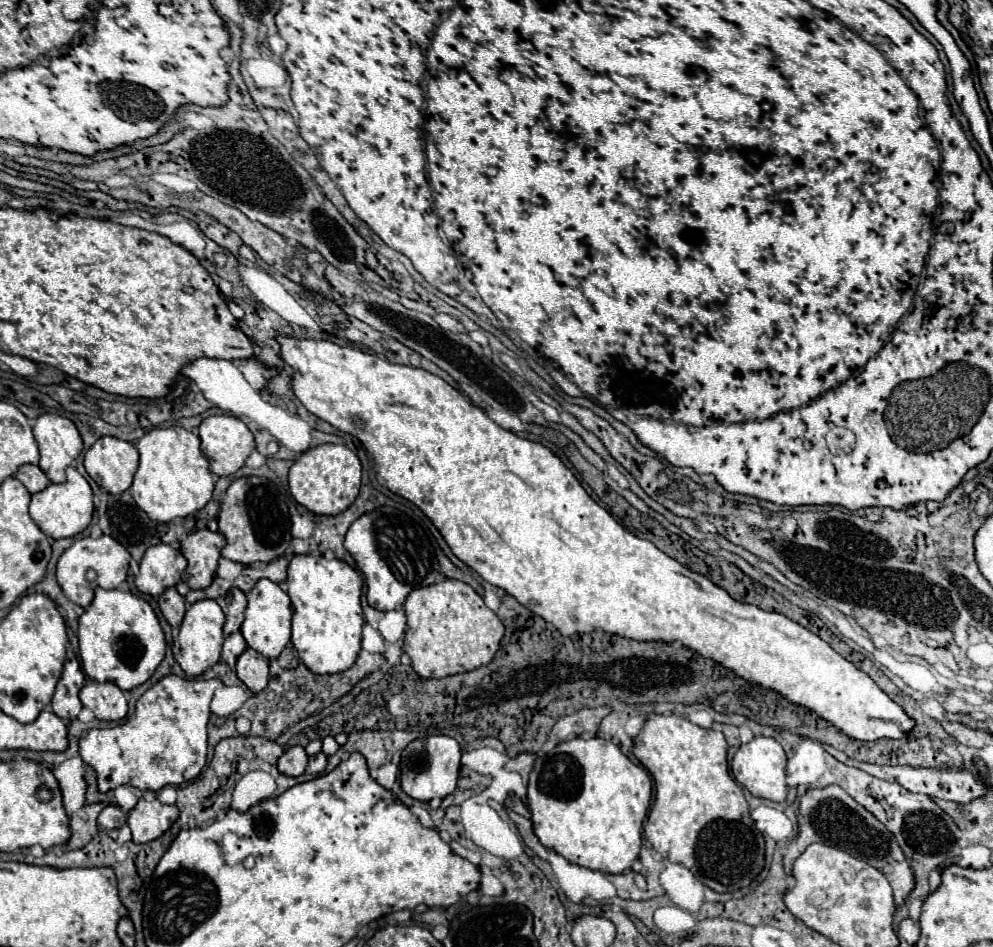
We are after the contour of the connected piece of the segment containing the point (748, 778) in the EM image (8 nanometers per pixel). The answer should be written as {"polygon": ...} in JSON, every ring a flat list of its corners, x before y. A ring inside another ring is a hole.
{"polygon":[[754,737,750,743,740,745,738,753,732,759,732,773,734,779,746,787,754,797,770,799,776,803,786,801,788,787,786,787,786,753,778,741,772,737]]}

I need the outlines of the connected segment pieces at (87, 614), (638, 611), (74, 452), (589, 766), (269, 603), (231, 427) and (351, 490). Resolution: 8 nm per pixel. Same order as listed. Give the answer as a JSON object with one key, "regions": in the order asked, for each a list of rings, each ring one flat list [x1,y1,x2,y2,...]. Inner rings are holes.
{"regions":[[[94,589,94,601,80,617,78,641,86,675,98,683,110,681,122,691,130,691,148,681,166,653,164,631,152,607,142,597,120,589]],[[278,335,276,341,280,343,280,359,292,371,292,383,290,383,292,391,302,401,302,405,310,413,314,413,316,417,320,417,320,419,328,421,330,425,334,425,336,429,358,437,362,441,362,445,366,447,366,451,372,451,372,457,374,457,374,463,376,463,374,465,376,479,378,479,380,485,388,487,392,493,412,501,418,509,422,509,424,515,442,533,442,537,450,545,452,553,460,561,464,561,468,567,478,571,484,581,504,589,506,593,516,597,524,607,528,607,532,613,536,613,542,619,546,619,548,623,552,623,564,637,570,637,574,633,590,633,592,629,602,629,606,633,614,633,614,635,636,639,636,641,666,641,666,643,682,641,684,647,688,647,692,651,698,651,700,655,704,655,708,659,714,659,716,663,732,669,734,673,738,673,748,683,762,685,766,689,774,689,782,697,786,697,788,701,816,711,820,717,824,717,834,727,844,731,848,737,858,739,858,741,876,741,876,739,884,739,884,737,902,739,914,727,914,721,904,713,904,709,900,705,896,705,864,671,856,669,850,661,846,661,842,655,838,655,816,633,804,629,802,625,798,625,796,621,780,615,780,613,768,613,768,611,762,611,756,605,746,605,746,603,734,601,724,589,716,587,704,575,692,573,690,569,680,565,676,559,662,553,654,543,650,543,646,539,640,539,640,537,632,535,630,531,626,531,608,511,604,511,598,503,594,503,590,499,590,495,584,491,584,487,578,483,578,479,572,475,572,471,548,447,544,447,540,443,534,443,534,441,528,441,528,439,522,439,516,433,498,427,482,409,472,405,458,389,450,387,444,379,428,373,426,369,414,369,414,367,408,367,408,365,396,365,396,363,386,361,384,355,366,353,366,351,356,349,356,347,342,347,342,345,336,345,336,343,326,341,326,339,294,339,294,337,280,337],[352,417,360,417,364,421,364,427,358,429,354,425]],[[46,413,36,419,34,437,40,447,40,469,52,483,64,483,64,469,84,449,76,425,66,417]],[[576,737,556,745,548,755,536,759,528,783,528,809,540,843,574,865,614,875,628,871,640,855,642,821,651,797,648,771,600,737]],[[260,579,254,585,254,589,248,593,248,609,246,609,246,617,242,621,242,627,240,627,248,647,256,649,266,659,278,657,282,653,282,649,288,645,288,641,290,641,292,613,294,613,292,611,292,601,290,601,288,593,282,591,278,587,278,583,272,583,268,579]],[[210,415,200,427,202,453,210,461,214,475,234,475,256,449,252,431,234,415]],[[328,443,328,445,318,445,304,451,294,461,294,465,290,467,288,485,290,485,292,497,300,505,308,507,312,513,338,515,354,503,361,486,361,472,361,462,354,451,350,451,346,445]]]}

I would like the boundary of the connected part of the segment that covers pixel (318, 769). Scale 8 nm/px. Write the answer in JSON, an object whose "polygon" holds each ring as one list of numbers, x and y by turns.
{"polygon":[[318,753,314,757,310,757,310,763,308,763,308,771,314,773,314,775,320,775,324,769,326,769,326,761,328,757,324,753]]}

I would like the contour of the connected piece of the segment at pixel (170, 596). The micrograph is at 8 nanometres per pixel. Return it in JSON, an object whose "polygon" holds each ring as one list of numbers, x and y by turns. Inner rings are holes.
{"polygon":[[170,587,158,597,158,605,160,605,162,615,166,617,166,621,172,625,172,629,176,633,182,619,184,619,184,611,186,611,184,597,180,597,180,593,174,587]]}

